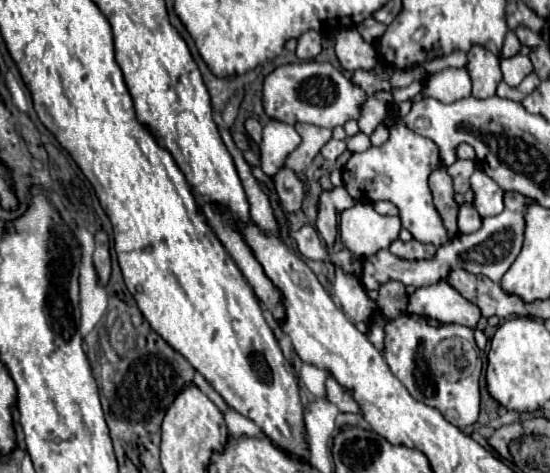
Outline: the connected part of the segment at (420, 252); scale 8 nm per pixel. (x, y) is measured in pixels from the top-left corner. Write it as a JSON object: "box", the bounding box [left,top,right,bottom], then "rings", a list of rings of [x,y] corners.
{"box":[389,239,436,261],"rings":[[[395,239],[389,245],[389,251],[399,257],[399,259],[407,259],[407,261],[417,261],[417,259],[431,259],[435,255],[436,248],[433,245],[423,245],[415,239],[403,243],[401,239]]]}

